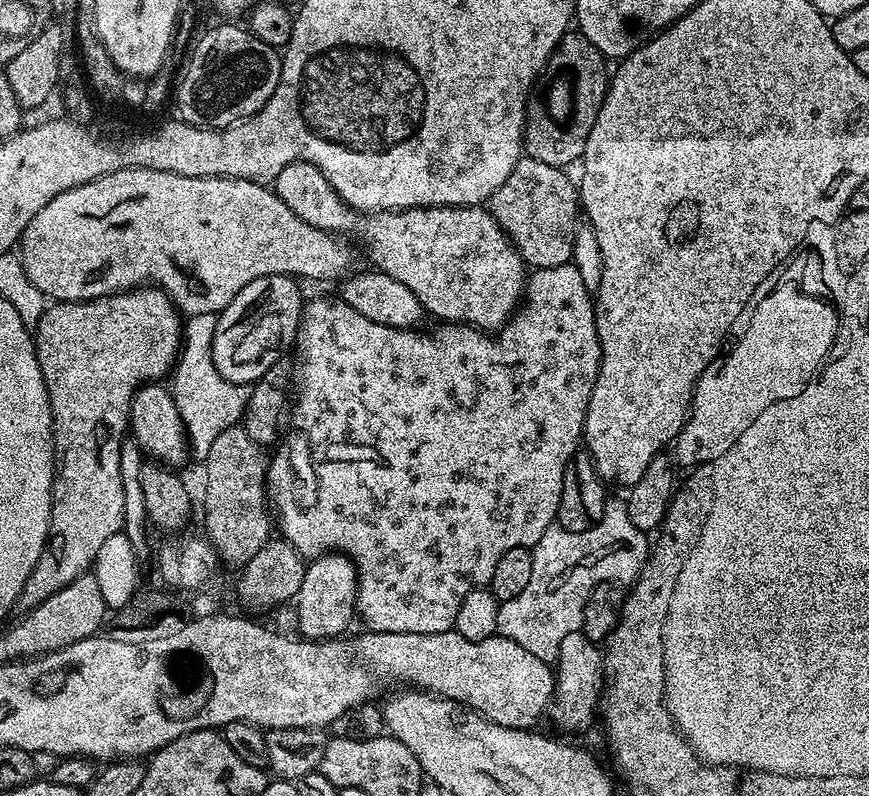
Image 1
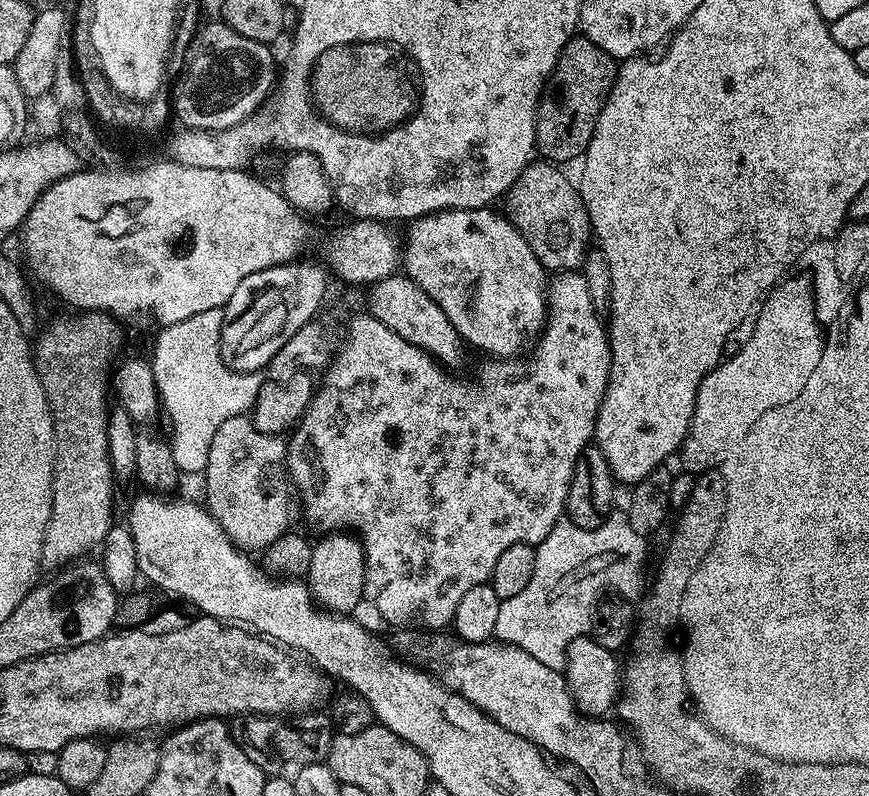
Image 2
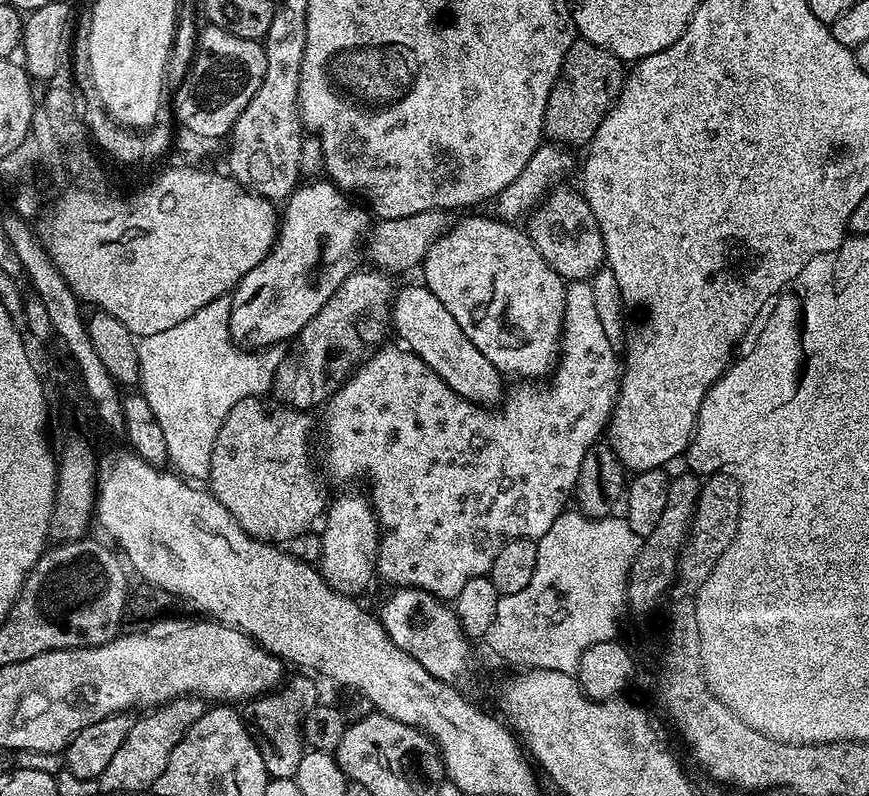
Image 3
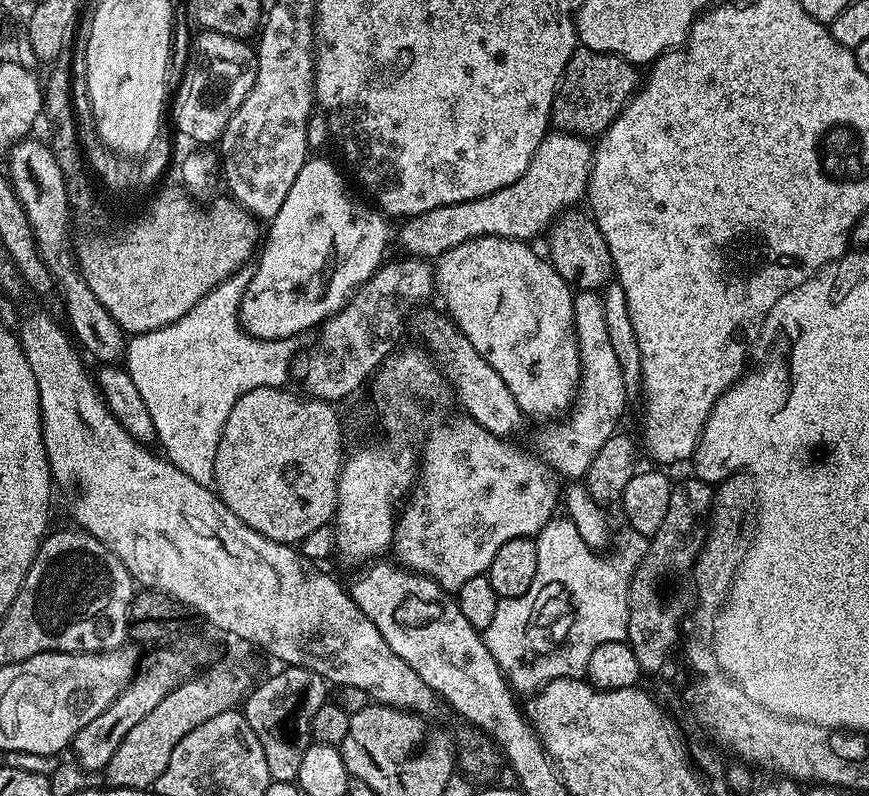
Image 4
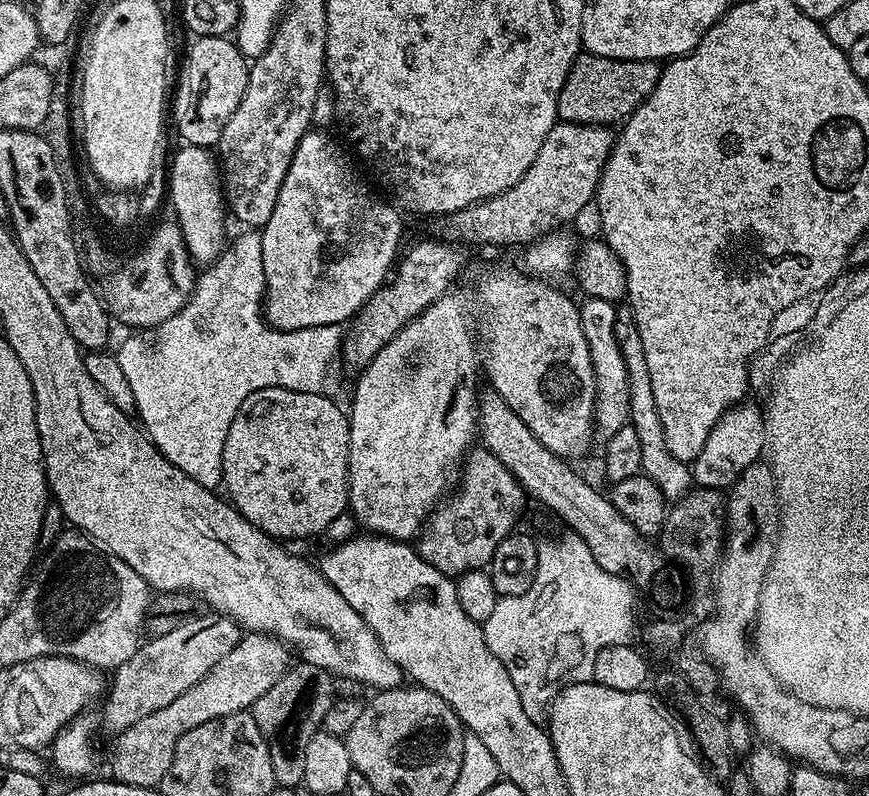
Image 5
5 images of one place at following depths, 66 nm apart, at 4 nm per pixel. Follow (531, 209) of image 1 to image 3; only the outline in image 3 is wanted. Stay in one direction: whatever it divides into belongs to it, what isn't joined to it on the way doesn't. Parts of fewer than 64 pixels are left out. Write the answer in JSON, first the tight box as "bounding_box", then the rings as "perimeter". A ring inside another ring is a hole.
{"bounding_box":[526,186,605,282],"perimeter":[[[557,186],[532,209],[526,220],[528,237],[538,246],[538,254],[566,282],[591,281],[592,275],[605,267],[602,230],[594,218],[594,210],[585,202],[583,195],[572,188]]]}

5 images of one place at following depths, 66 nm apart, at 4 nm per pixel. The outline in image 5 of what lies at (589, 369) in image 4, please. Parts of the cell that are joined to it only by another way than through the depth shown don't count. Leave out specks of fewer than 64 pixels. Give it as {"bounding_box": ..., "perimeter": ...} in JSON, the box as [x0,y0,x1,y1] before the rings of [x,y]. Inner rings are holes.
{"bounding_box":[579,297,630,438],"perimeter":[[[587,297],[579,305],[582,326],[586,334],[586,342],[590,346],[592,365],[596,375],[596,415],[594,417],[594,432],[597,437],[607,438],[614,434],[614,430],[622,430],[622,426],[629,423],[630,414],[630,378],[626,374],[626,362],[622,358],[622,350],[618,350],[618,338],[614,338],[614,318],[616,317],[617,305],[611,300]]]}

